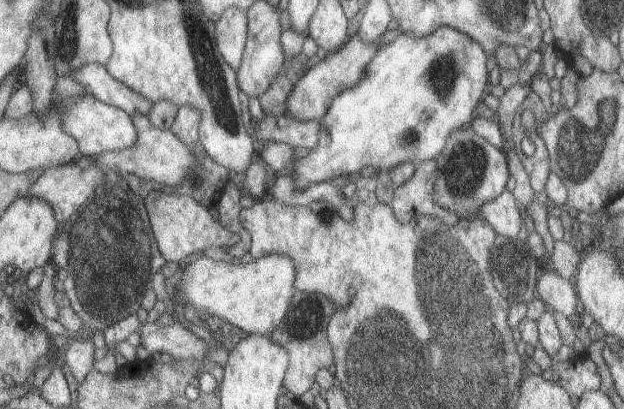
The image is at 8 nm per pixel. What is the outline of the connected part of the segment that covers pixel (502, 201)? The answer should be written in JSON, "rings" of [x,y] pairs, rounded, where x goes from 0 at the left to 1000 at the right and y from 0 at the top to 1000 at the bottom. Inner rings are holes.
{"rings":[[[804,467],[801,482],[769,501],[766,526],[772,526],[798,575],[827,584],[840,570],[840,501],[830,496],[821,467]]]}

